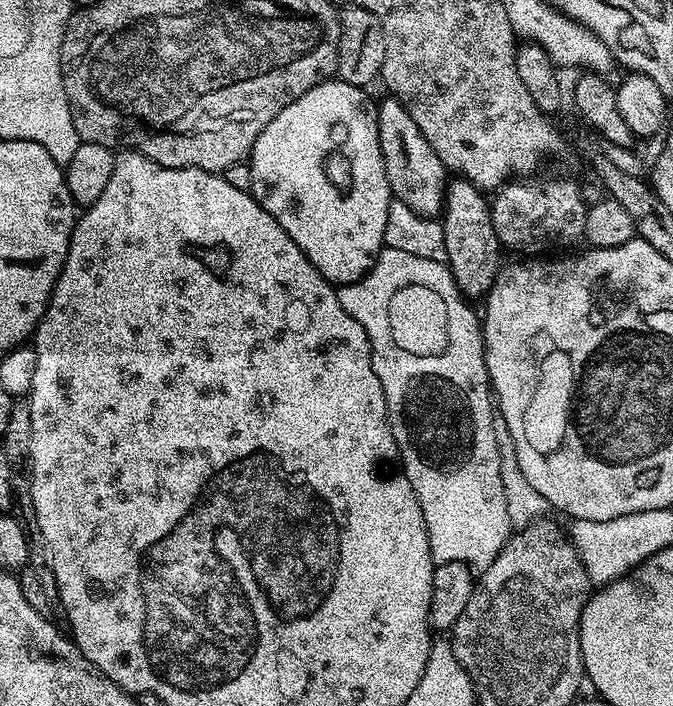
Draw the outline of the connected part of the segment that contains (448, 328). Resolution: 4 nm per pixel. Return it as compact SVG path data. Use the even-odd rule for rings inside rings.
M383 247L380 257L374 262L372 269L361 280L353 284L341 284L336 288L338 302L342 302L342 310L366 330L368 340L372 344L372 361L374 374L378 374L378 382L382 382L382 390L386 394L388 407L388 422L392 425L392 433L400 451L400 464L404 476L410 482L418 502L422 506L422 514L426 522L426 534L430 538L430 550L433 561L437 565L448 562L462 562L471 565L473 569L483 570L494 562L494 558L504 549L513 535L514 527L506 510L506 494L502 488L502 470L500 469L500 456L498 450L498 435L494 428L494 393L488 379L488 367L484 361L484 333L481 321L472 313L469 301L460 292L460 287L454 282L452 271L447 263L439 264L430 258L418 257L403 250Z

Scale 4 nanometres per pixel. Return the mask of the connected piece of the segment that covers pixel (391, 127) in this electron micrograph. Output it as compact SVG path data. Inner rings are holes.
M387 99L379 101L376 113L378 138L392 195L420 216L439 217L444 210L446 191L446 169L442 158L438 158L438 154L434 154L434 146L430 146L430 142L422 138L422 130L418 130L414 118L410 118L399 100Z

